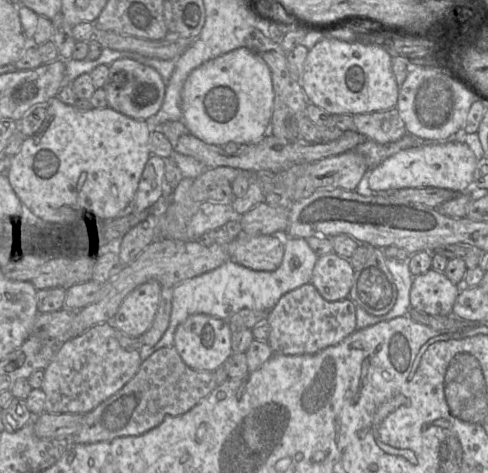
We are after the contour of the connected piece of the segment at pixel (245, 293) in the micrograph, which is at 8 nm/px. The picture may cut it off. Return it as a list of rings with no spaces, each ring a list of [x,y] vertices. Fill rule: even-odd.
[[[286,234],[283,237],[285,242],[283,260],[274,271],[255,271],[228,260],[210,272],[186,279],[175,285],[173,287],[169,325],[155,345],[143,346],[138,350],[140,359],[144,361],[156,350],[172,346],[176,328],[191,315],[205,314],[228,320],[243,308],[270,311],[284,294],[310,283],[318,256],[311,249],[306,239],[287,236]]]

